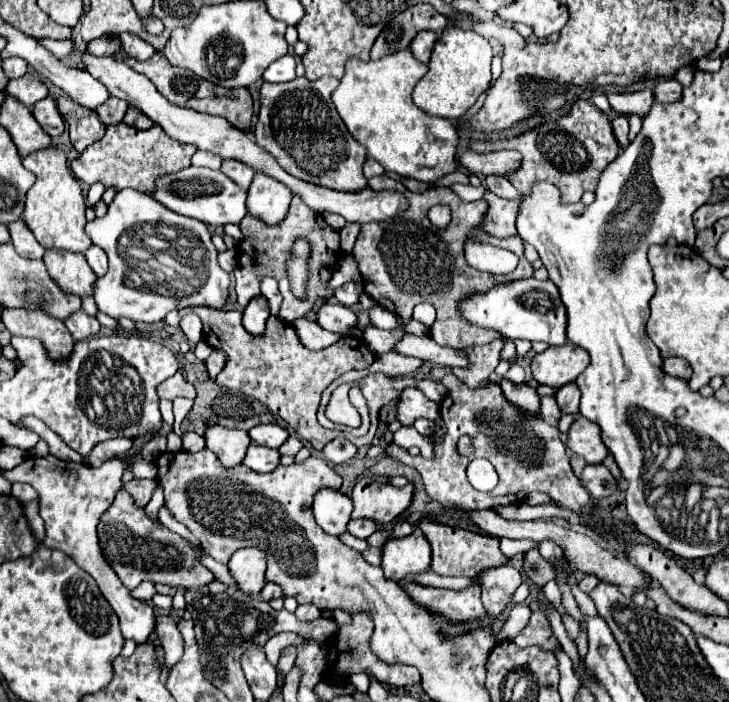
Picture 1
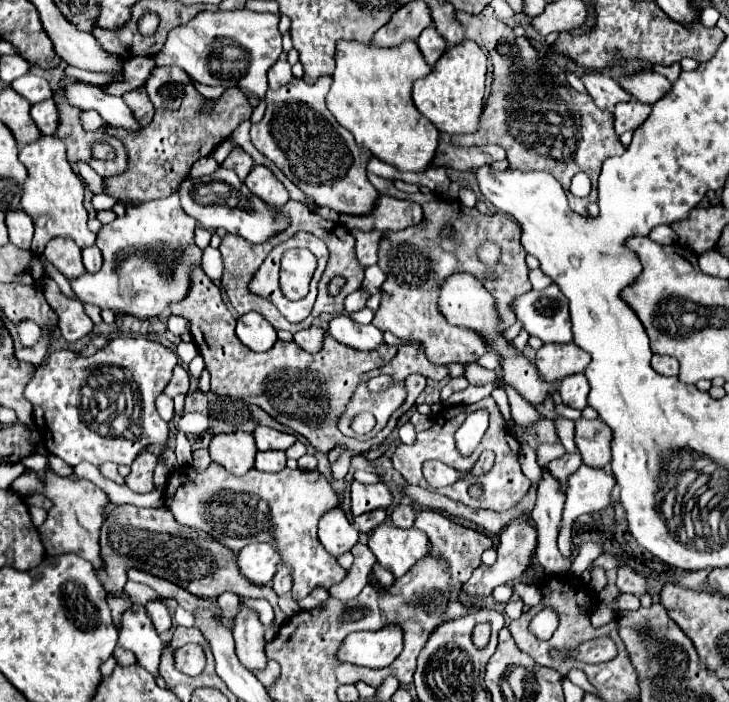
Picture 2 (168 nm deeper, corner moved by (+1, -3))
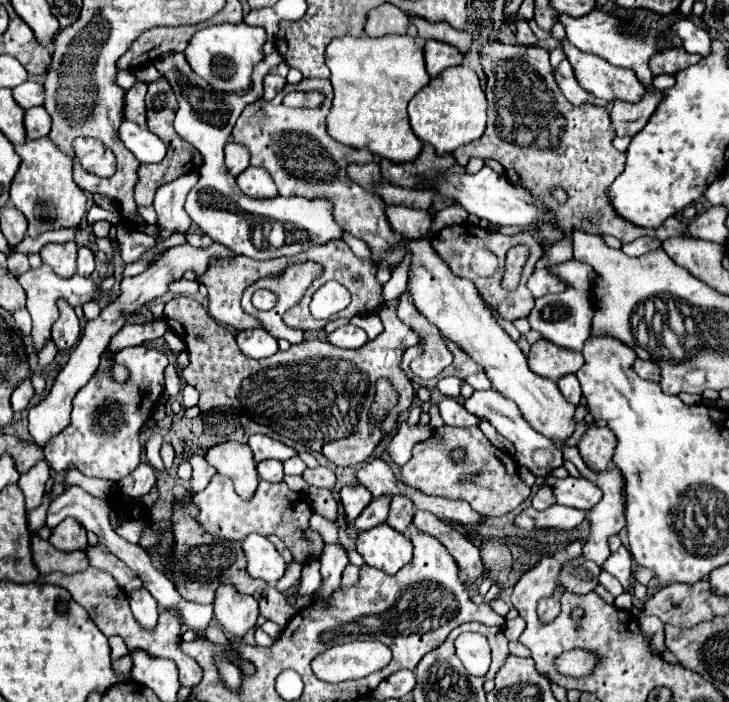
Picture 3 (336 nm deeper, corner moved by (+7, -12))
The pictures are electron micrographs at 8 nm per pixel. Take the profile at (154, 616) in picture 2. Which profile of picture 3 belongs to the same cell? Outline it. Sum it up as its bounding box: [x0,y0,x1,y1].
[127,590,159,628]

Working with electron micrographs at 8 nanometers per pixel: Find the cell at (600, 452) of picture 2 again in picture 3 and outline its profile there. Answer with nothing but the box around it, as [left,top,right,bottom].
[577,426,615,470]

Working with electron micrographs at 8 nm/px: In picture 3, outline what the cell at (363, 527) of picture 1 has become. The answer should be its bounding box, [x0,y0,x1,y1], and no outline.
[355,496,389,532]

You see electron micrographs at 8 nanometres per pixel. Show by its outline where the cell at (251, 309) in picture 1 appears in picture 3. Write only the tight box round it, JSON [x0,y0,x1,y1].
[235,330,279,358]

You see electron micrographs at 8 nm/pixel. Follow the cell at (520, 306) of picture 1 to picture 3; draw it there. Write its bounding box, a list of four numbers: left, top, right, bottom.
[527,288,593,350]

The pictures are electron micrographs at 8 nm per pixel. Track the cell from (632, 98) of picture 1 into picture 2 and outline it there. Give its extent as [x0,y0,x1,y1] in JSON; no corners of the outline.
[581,71,631,109]

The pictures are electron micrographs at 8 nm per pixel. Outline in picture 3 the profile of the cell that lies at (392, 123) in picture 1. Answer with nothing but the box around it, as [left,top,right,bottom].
[325,36,429,164]

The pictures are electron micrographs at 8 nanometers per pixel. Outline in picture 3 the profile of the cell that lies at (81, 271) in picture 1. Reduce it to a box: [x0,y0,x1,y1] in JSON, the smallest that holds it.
[41,242,77,278]

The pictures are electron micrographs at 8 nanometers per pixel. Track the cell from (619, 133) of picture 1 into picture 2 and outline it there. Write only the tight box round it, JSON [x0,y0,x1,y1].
[615,99,651,135]

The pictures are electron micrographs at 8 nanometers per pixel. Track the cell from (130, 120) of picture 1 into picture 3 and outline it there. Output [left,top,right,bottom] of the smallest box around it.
[125,82,147,126]

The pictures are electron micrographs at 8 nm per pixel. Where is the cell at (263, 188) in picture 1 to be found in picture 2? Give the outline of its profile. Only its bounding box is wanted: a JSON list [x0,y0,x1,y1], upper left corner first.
[245,165,289,207]

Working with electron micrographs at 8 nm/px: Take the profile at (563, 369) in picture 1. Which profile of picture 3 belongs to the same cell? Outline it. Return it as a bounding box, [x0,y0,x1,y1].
[527,340,583,382]

